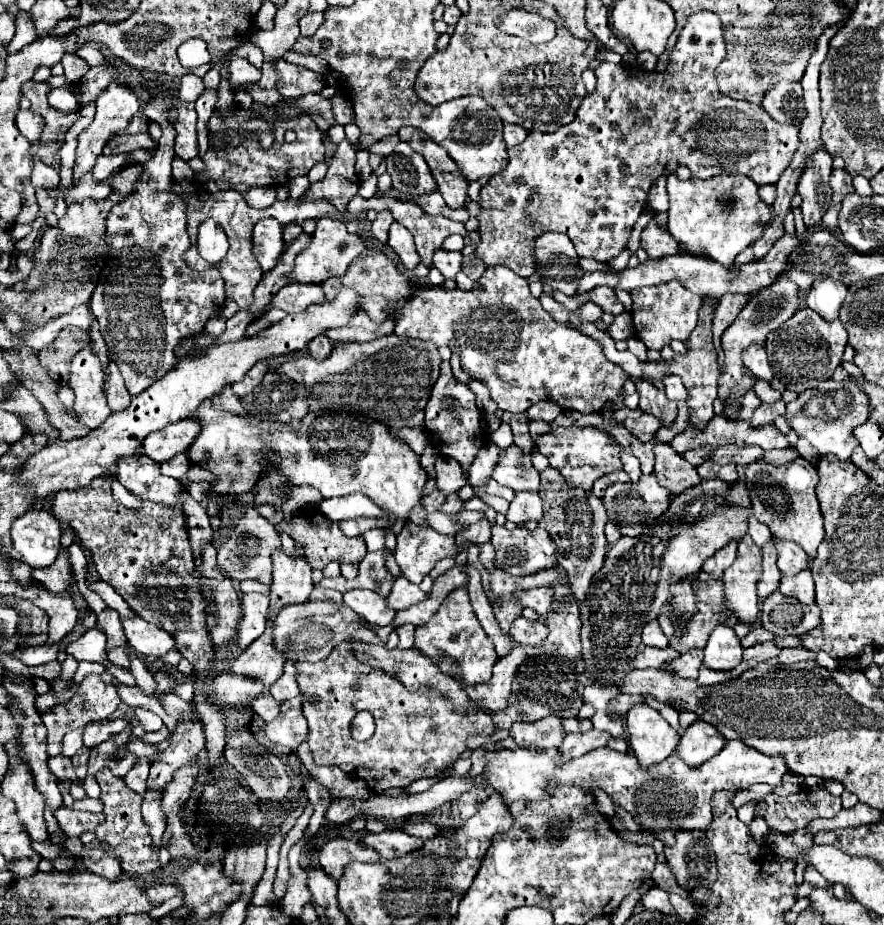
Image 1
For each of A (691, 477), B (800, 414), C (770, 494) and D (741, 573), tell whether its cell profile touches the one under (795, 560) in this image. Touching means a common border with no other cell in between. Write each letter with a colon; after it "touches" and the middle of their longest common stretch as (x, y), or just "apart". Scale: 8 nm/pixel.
A: apart
B: apart
C: touches (798, 544)
D: apart

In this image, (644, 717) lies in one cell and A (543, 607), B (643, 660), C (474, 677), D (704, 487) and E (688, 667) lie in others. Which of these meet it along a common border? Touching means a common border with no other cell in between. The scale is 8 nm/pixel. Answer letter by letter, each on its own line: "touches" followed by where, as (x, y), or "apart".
A: apart
B: apart
C: apart
D: touches (625, 734)
E: apart

